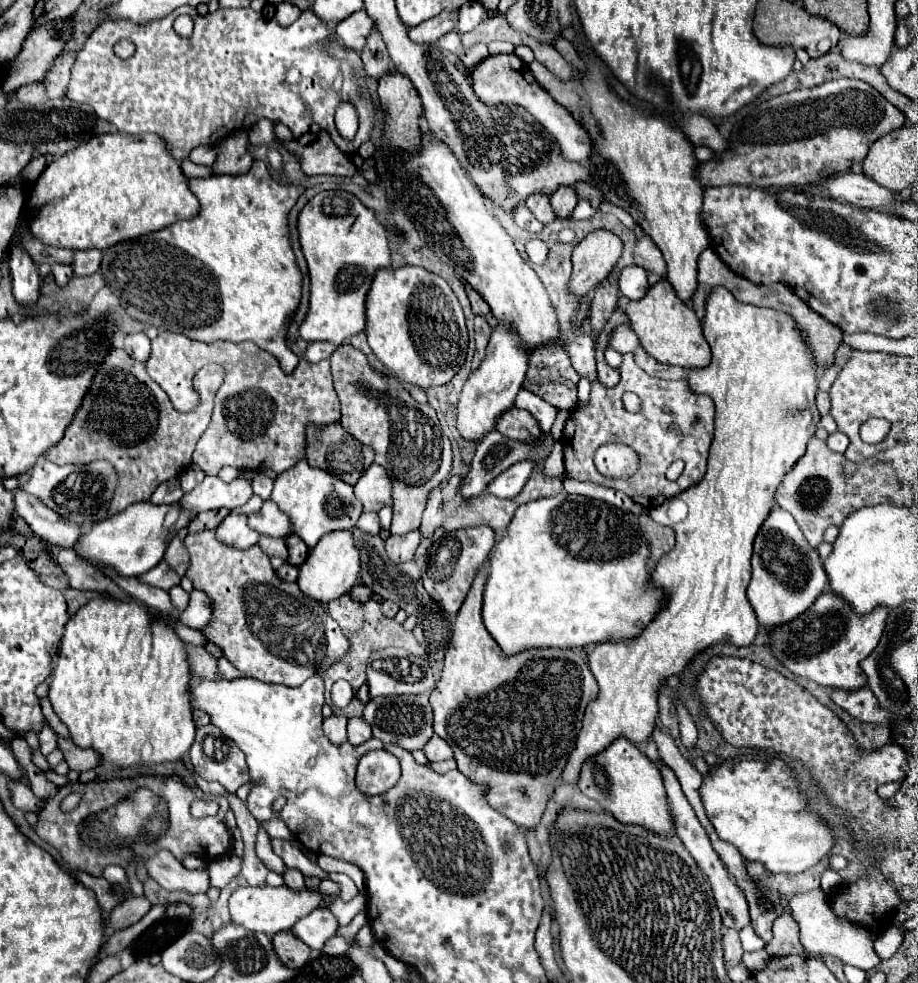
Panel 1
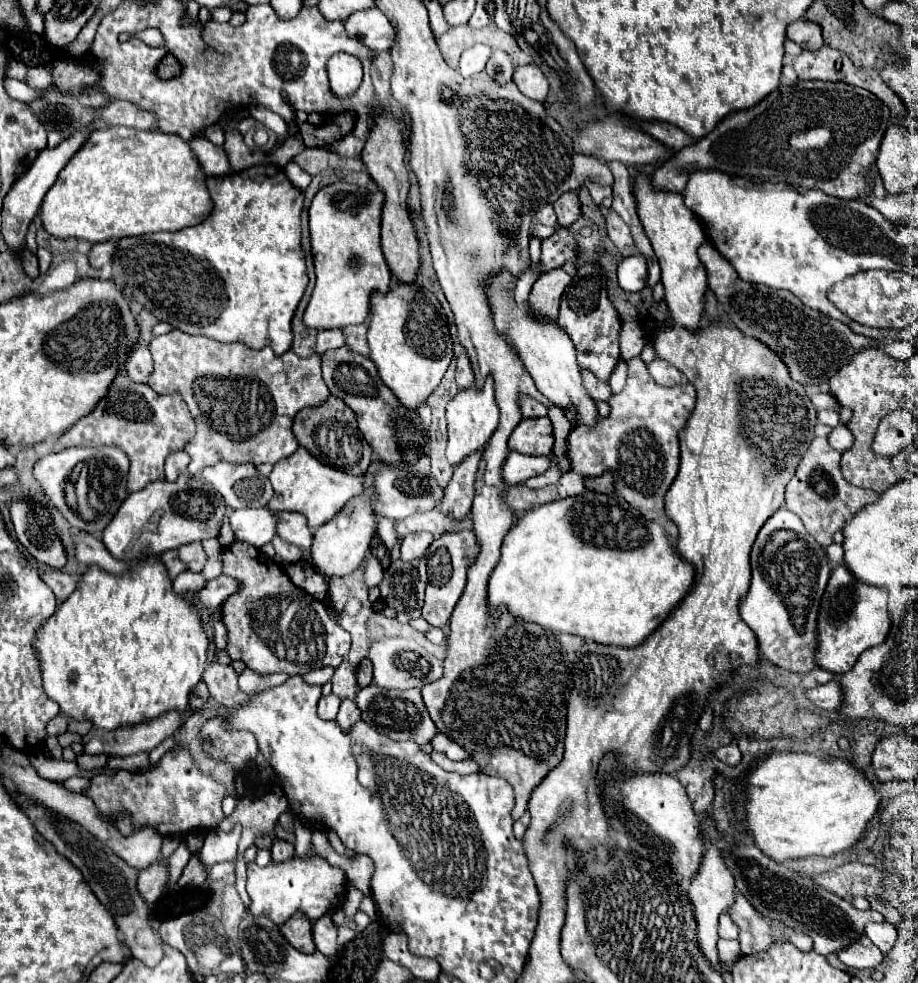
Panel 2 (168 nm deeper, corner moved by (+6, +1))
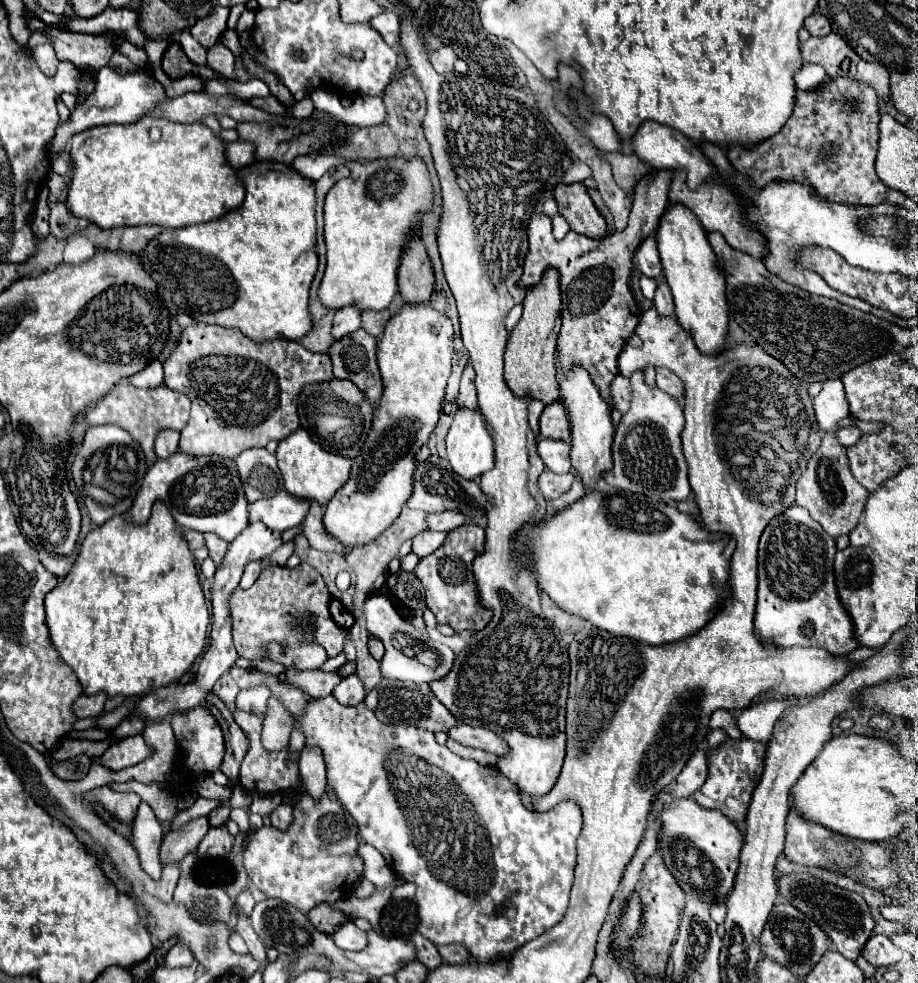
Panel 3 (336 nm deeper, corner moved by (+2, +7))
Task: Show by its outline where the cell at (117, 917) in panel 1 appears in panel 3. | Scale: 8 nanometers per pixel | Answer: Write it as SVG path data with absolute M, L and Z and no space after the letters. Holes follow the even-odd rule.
M200 816L196 820L190 820L188 824L184 824L178 830L170 830L162 842L162 848L160 848L162 864L182 862L186 852L192 852L194 848L198 848L200 840L208 832L208 828L210 828L208 818Z

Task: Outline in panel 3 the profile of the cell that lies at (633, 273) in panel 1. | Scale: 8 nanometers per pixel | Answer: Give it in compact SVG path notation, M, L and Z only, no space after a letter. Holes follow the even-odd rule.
M650 236L642 242L642 246L638 248L638 252L634 256L634 264L642 274L646 274L650 278L660 278L662 264L660 264L660 256L658 256L656 236Z

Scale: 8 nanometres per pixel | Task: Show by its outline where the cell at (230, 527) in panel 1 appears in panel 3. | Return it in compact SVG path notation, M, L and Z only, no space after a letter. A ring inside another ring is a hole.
M280 490L272 498L250 504L250 522L264 522L268 528L284 532L302 524L308 510L310 500L300 500L286 490Z

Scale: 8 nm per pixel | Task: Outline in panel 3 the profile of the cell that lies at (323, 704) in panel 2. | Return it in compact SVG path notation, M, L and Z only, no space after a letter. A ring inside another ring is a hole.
M294 667L286 668L286 677L290 682L294 682L296 686L300 686L306 694L310 694L312 698L326 698L332 694L334 686L338 684L340 674L338 672L320 672L320 670L298 671Z

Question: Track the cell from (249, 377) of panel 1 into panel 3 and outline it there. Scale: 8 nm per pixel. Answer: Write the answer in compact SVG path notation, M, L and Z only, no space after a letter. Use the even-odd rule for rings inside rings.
M194 324L182 330L174 354L164 362L164 384L184 392L192 402L190 420L180 432L178 448L190 456L226 456L236 458L240 452L266 446L270 440L282 440L298 428L296 404L298 392L312 382L332 378L332 362L326 354L314 354L294 340L274 340L256 344L240 330L214 324Z

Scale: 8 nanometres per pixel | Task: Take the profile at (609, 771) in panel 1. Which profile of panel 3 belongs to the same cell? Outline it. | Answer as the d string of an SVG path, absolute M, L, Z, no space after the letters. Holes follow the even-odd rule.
M664 790L654 802L654 814L662 816L664 828L660 836L660 848L668 870L680 884L680 888L704 902L724 904L734 888L738 870L738 858L744 844L744 832L722 812L706 810L692 798L672 800Z

